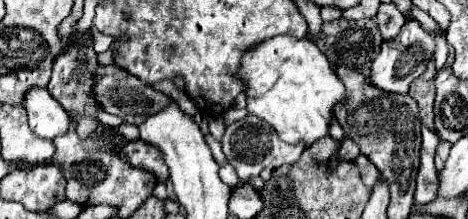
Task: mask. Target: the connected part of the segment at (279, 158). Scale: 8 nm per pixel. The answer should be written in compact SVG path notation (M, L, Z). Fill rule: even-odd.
M247 116L247 118L243 118L243 120L239 120L239 122L231 124L231 126L227 126L221 144L223 144L223 152L225 152L227 160L235 166L235 170L239 174L239 184L247 184L249 178L259 176L259 172L265 166L277 168L281 164L297 162L301 158L303 150L307 148L307 146L303 146L303 142L297 142L297 144L283 142L275 134L275 130L271 126L267 126L267 122L263 122L261 118L255 118L255 116Z

